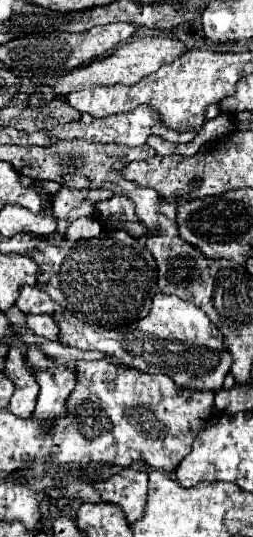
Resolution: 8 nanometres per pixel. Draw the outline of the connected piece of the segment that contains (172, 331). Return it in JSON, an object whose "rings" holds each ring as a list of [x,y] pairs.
{"rings":[[[20,287],[20,295],[16,305],[22,313],[50,313],[50,317],[60,327],[60,343],[72,345],[78,349],[100,351],[104,355],[118,357],[124,365],[134,367],[144,373],[164,373],[174,379],[178,387],[194,389],[194,391],[220,391],[226,373],[232,365],[232,355],[224,345],[224,337],[216,325],[210,323],[206,313],[196,305],[178,299],[176,295],[154,297],[150,313],[134,321],[128,327],[120,329],[104,329],[98,325],[78,321],[70,311],[60,307],[50,295],[38,287]]]}

